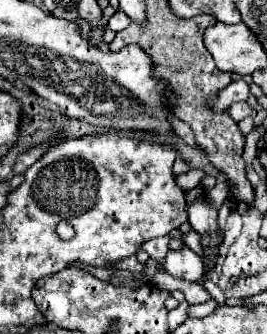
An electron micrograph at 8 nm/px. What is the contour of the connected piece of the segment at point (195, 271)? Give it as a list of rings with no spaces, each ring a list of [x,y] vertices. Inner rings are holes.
[[[184,247],[182,251],[168,251],[164,259],[164,271],[176,279],[200,281],[204,275],[204,261],[192,249]]]

